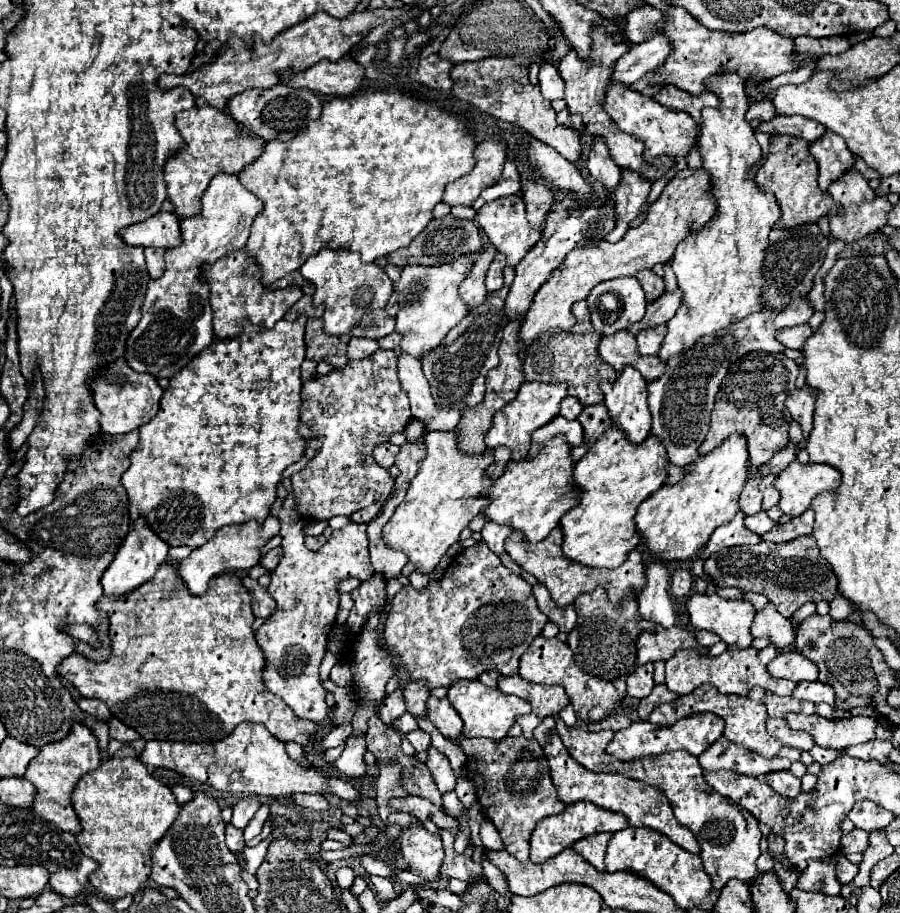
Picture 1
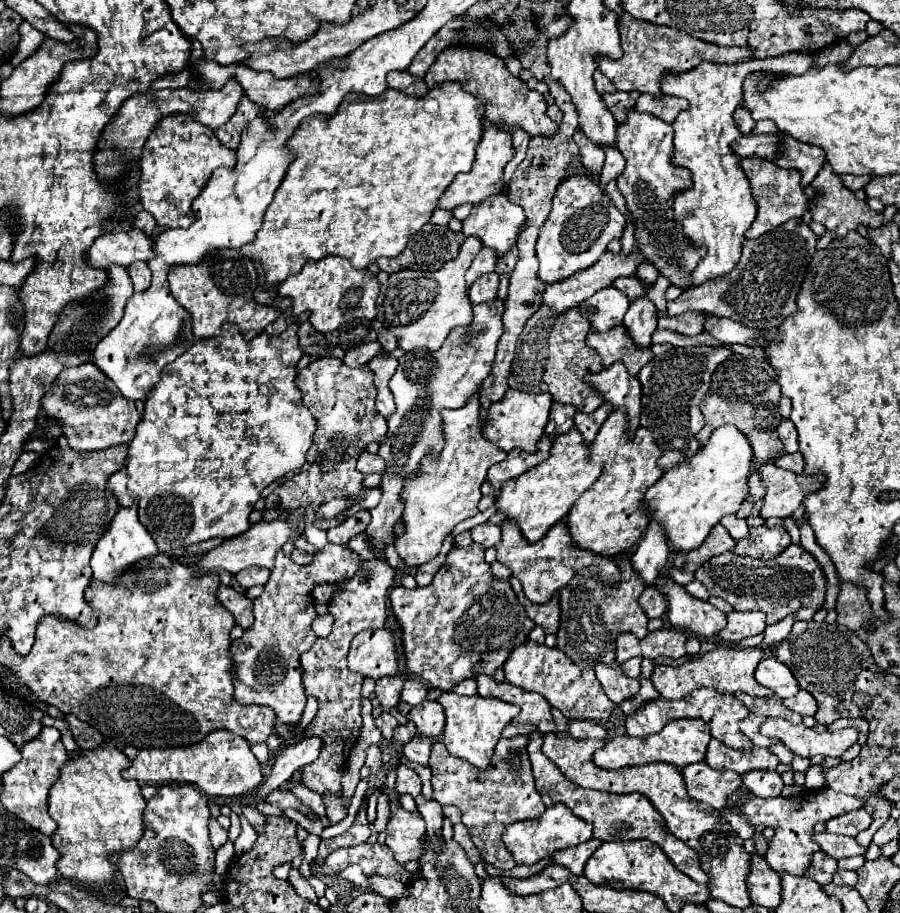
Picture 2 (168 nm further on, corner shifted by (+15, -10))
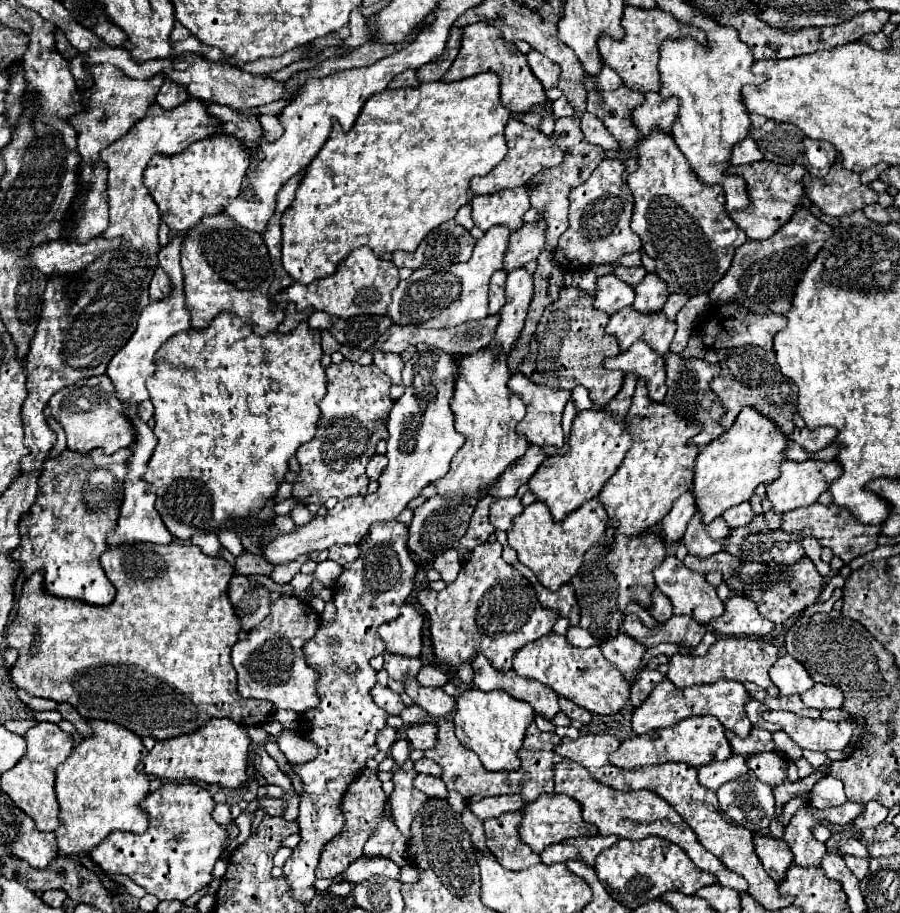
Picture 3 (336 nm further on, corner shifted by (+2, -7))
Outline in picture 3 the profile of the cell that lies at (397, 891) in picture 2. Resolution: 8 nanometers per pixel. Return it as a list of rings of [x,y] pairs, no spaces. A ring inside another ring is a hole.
[[[360,857],[360,859],[352,861],[344,869],[344,873],[340,873],[338,877],[342,881],[348,881],[348,883],[358,883],[358,881],[364,881],[366,877],[374,877],[374,875],[398,879],[400,867],[386,857]]]

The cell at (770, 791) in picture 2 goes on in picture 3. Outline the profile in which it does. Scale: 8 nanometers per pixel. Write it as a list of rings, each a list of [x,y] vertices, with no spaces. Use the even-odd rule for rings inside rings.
[[[768,751],[768,753],[754,753],[746,757],[746,765],[750,771],[754,771],[754,775],[776,787],[786,783],[786,773],[788,773],[788,763],[784,757],[780,757],[776,751]]]

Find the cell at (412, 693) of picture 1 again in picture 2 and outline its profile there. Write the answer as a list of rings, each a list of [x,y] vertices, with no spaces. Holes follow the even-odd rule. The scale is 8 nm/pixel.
[[[407,680],[403,686],[403,692],[401,692],[401,700],[409,706],[417,706],[425,700],[427,692],[429,692],[429,688],[421,680]]]

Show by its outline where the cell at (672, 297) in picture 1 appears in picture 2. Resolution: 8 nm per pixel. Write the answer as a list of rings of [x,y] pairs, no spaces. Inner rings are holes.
[[[789,220],[755,240],[745,240],[741,260],[729,276],[683,290],[677,300],[667,302],[667,316],[681,316],[695,310],[711,316],[725,316],[755,330],[779,328],[787,316],[797,312],[797,292],[801,290],[807,266],[815,254],[815,242],[815,234],[801,220]]]

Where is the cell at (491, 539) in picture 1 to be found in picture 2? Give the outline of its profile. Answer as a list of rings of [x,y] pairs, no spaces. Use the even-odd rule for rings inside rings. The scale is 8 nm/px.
[[[481,524],[481,526],[471,528],[471,538],[475,544],[479,544],[487,550],[501,542],[501,528],[493,526],[493,524]]]

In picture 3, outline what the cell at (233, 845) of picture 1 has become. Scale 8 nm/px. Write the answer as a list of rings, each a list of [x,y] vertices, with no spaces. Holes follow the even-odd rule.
[[[216,805],[214,811],[212,811],[212,817],[214,817],[214,821],[216,821],[218,825],[230,823],[230,821],[232,821],[232,817],[230,817],[230,807],[228,807],[228,805]]]

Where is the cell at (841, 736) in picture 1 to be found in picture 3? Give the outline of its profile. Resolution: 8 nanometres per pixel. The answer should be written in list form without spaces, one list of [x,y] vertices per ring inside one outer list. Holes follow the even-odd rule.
[[[764,711],[764,719],[780,725],[796,745],[812,751],[830,751],[830,749],[846,749],[852,733],[856,729],[856,721],[824,721],[824,719],[808,719],[788,711]]]

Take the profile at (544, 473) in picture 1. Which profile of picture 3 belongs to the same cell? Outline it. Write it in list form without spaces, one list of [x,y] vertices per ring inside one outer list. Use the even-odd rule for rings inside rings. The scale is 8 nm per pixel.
[[[586,409],[572,421],[568,447],[570,451],[562,457],[546,457],[534,477],[528,481],[530,491],[538,501],[546,503],[554,521],[566,519],[582,503],[598,497],[604,483],[616,473],[624,455],[632,445],[632,435],[626,429],[626,421],[604,413],[604,409]]]

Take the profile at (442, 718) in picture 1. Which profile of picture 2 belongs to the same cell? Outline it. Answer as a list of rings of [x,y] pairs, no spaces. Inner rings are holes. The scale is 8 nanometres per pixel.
[[[423,700],[423,704],[419,704],[417,708],[405,708],[405,704],[399,702],[397,710],[417,726],[419,736],[439,738],[445,730],[445,714],[439,702]]]

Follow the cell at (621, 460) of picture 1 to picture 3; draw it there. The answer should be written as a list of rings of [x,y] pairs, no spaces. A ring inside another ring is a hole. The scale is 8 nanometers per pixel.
[[[638,379],[636,393],[632,399],[632,409],[628,417],[636,415],[640,421],[634,425],[628,421],[632,431],[632,449],[626,453],[618,471],[606,483],[606,489],[598,495],[608,517],[618,523],[618,533],[636,535],[658,525],[664,515],[672,509],[674,499],[688,491],[694,481],[694,465],[700,449],[690,445],[690,439],[698,435],[698,425],[694,421],[676,415],[668,405],[656,403],[648,397],[648,387],[644,379]]]

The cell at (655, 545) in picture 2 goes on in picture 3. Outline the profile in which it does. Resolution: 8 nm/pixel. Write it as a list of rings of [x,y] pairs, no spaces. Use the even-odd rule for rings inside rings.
[[[688,489],[686,493],[682,493],[670,513],[664,517],[662,521],[662,531],[664,531],[664,537],[666,537],[666,549],[668,551],[674,551],[676,545],[680,543],[682,539],[682,533],[690,521],[690,517],[696,513],[696,501],[694,501],[694,493],[692,489]]]

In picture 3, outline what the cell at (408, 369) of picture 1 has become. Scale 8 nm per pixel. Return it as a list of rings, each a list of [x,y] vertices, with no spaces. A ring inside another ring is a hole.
[[[376,351],[372,353],[374,357],[374,365],[380,367],[390,379],[392,379],[392,399],[396,401],[402,393],[404,393],[404,385],[402,385],[402,369],[404,369],[404,361],[398,353],[384,353],[384,351]]]

